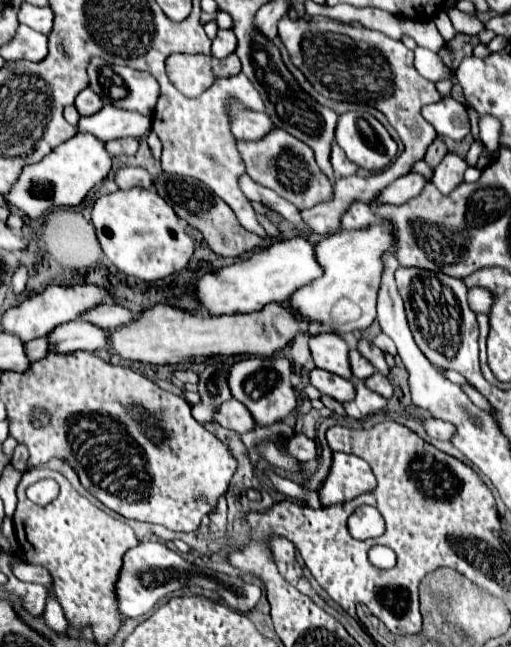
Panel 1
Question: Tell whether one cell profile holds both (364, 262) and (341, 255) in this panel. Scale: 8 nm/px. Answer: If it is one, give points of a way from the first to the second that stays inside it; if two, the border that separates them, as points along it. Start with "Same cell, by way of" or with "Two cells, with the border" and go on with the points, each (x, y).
Same cell, by way of (355, 256)

